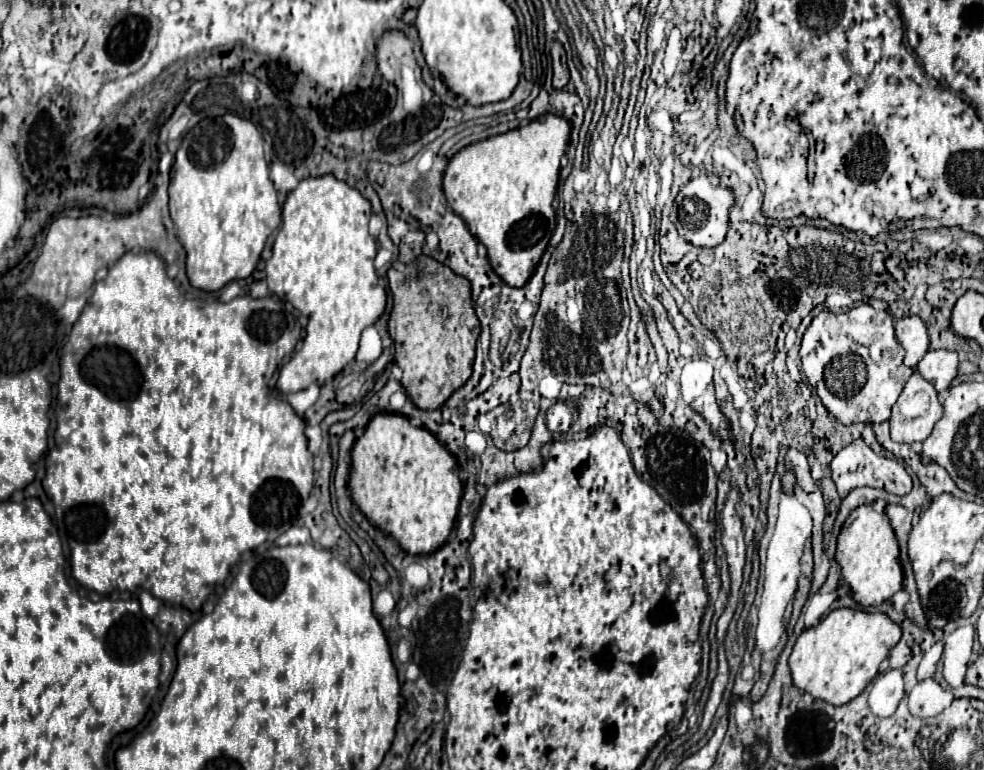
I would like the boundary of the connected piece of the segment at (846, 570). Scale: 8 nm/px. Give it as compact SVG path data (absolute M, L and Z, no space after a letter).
M869 504L855 508L847 516L837 536L835 560L841 568L843 582L851 590L853 600L863 606L877 606L901 590L903 570L899 566L897 538L891 532L889 518L883 512L875 512Z

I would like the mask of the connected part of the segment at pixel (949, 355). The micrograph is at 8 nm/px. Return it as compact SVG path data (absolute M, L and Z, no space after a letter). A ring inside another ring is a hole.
M933 350L919 360L917 370L919 374L933 384L937 392L945 392L951 384L951 380L957 376L957 352L947 352L947 350Z

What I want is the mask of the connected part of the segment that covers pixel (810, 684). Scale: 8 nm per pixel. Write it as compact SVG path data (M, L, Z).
M837 608L829 612L817 626L803 630L797 638L789 656L793 684L811 694L815 700L843 706L859 696L877 676L881 660L889 656L889 650L899 642L899 638L901 628L891 622L887 614Z

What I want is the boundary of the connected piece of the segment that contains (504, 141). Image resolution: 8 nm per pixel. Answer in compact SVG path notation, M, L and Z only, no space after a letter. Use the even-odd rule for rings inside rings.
M543 114L523 128L465 146L449 160L445 168L443 192L449 206L453 208L455 214L459 214L467 222L471 234L487 248L487 258L491 268L509 286L521 288L531 278L531 272L537 268L549 244L549 238L555 230L553 198L557 192L557 180L561 168L559 162L565 154L569 132L571 124L565 118L557 114Z

